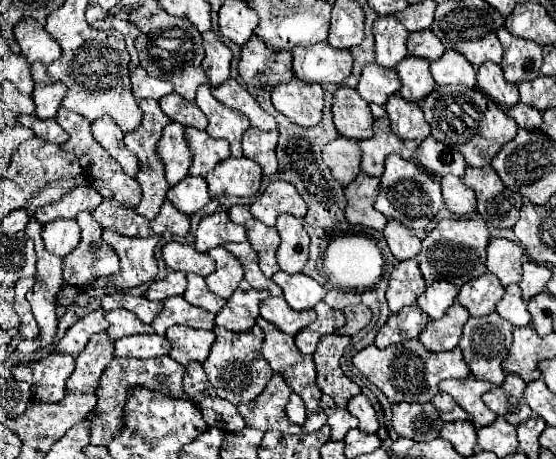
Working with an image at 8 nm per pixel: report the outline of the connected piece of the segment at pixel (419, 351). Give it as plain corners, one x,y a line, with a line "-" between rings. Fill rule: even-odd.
419,339
403,341
387,349
377,349
375,345
365,347
353,357
353,365
377,387
381,389
391,403
427,403
439,393
439,383
443,379
467,379
469,369
463,361
459,347
443,353
427,351

